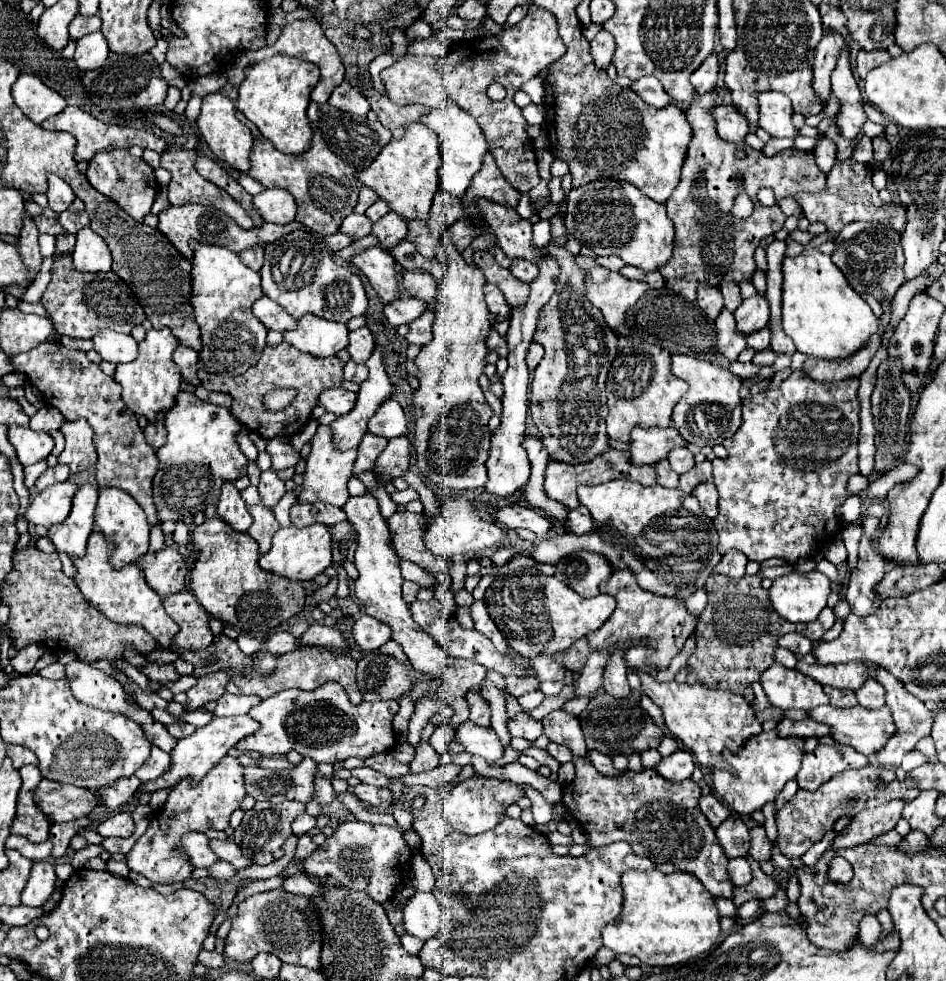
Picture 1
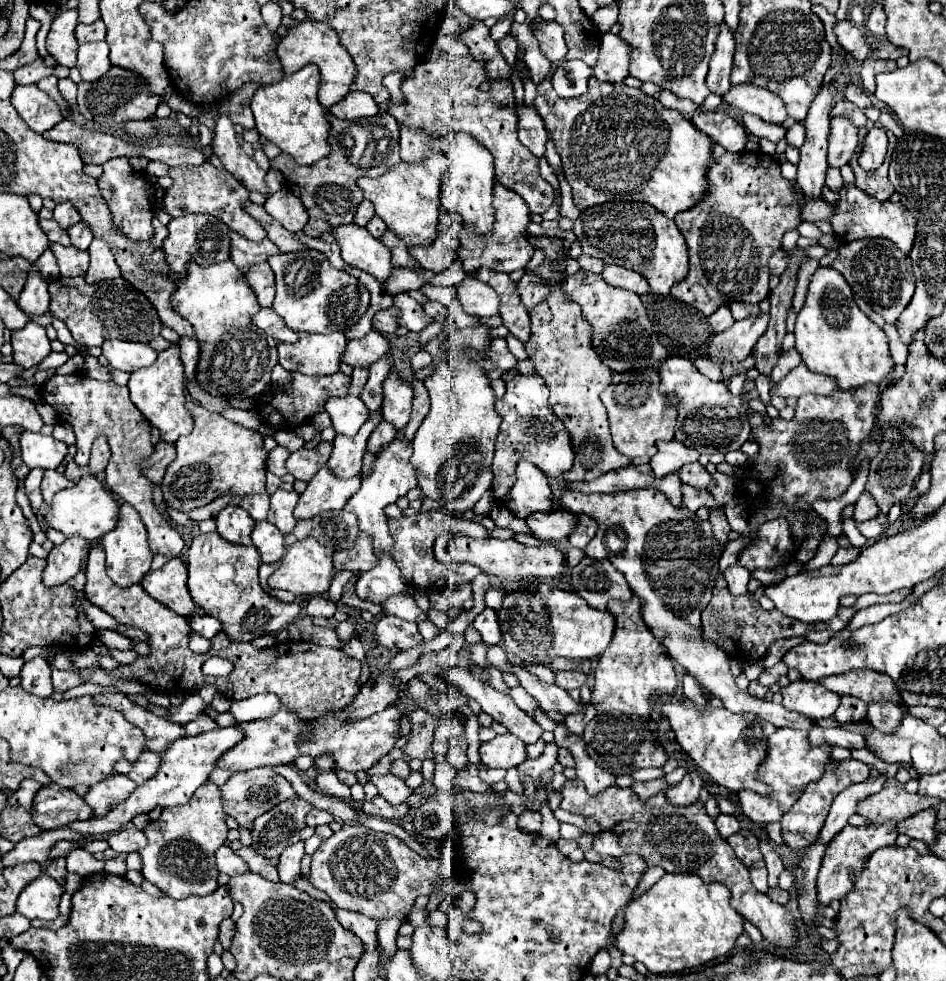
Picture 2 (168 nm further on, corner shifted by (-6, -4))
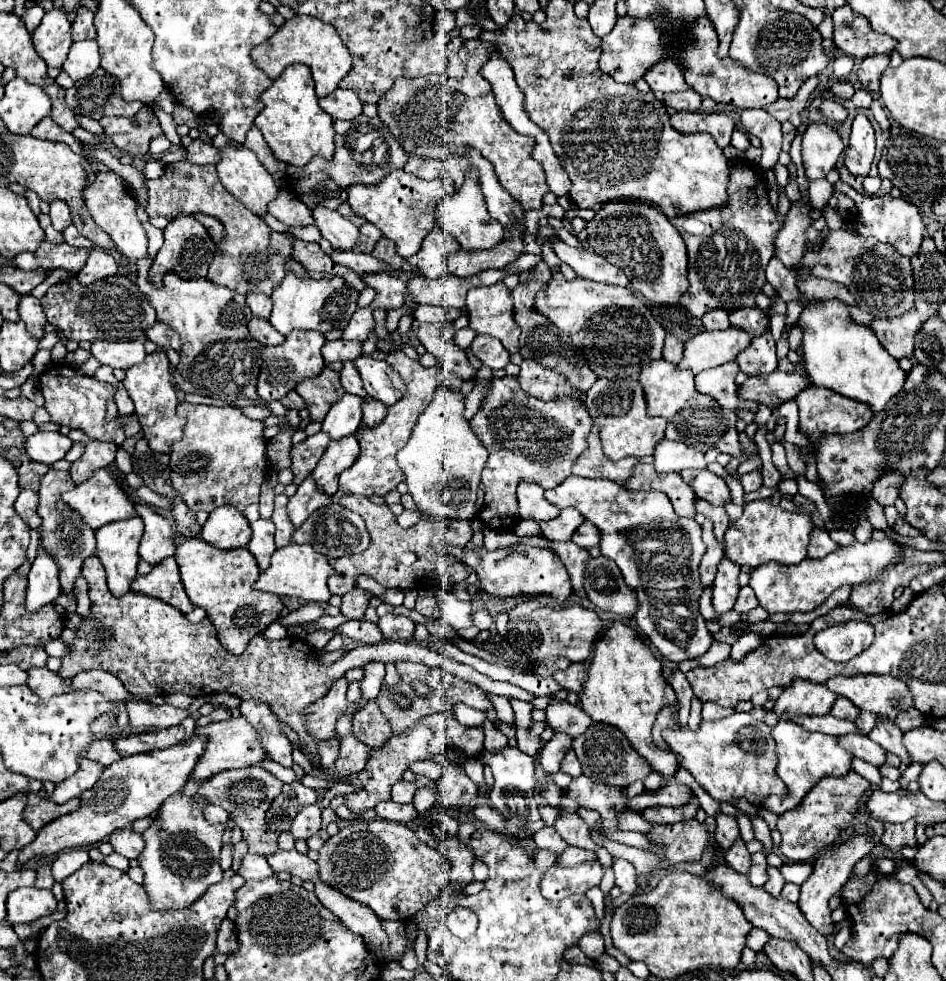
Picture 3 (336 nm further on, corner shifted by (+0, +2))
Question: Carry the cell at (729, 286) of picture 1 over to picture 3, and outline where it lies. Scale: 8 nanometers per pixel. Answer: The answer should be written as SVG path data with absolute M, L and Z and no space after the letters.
M753 306L753 308L741 308L741 310L729 312L729 322L735 324L735 326L741 326L741 328L747 330L751 336L763 334L765 328L769 326L769 320L767 320L765 312L759 310L757 306Z

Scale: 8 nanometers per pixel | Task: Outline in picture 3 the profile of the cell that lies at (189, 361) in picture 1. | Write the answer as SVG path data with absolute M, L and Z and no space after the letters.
M157 322L153 328L147 330L147 338L153 340L159 348L173 348L179 352L181 348L181 342L179 342L179 334L171 328L171 326L165 326L163 322Z

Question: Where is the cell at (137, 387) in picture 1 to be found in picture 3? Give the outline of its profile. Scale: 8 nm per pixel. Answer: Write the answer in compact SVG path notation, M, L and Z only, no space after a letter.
M163 350L149 354L141 364L133 366L127 370L127 376L123 380L125 390L129 392L129 398L135 404L135 414L139 418L139 424L145 432L145 440L149 442L151 450L155 452L169 452L171 444L181 438L185 418L179 418L175 414L175 408L179 404L175 388L171 384L171 370L169 370L169 360Z

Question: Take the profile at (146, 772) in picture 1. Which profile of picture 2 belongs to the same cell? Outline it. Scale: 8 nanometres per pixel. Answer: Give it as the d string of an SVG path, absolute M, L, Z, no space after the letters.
M143 752L133 764L129 764L127 760L119 760L119 762L115 762L115 768L119 774L131 778L135 784L143 784L151 776L155 776L155 772L159 768L159 754Z

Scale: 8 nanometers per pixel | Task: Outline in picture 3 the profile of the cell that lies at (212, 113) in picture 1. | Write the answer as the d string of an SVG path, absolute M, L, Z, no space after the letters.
M225 146L225 148L219 148L219 154L221 154L221 160L217 162L217 172L219 172L219 178L221 178L223 186L233 196L237 196L253 214L257 214L257 216L265 214L267 204L277 196L279 188L275 186L271 174L259 162L255 152L249 150L249 148L229 148L229 146Z

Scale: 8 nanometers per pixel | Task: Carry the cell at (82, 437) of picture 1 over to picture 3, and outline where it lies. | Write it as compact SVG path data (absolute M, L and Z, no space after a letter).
M89 440L85 444L85 450L79 460L75 460L69 468L69 474L75 484L87 480L95 470L105 468L113 464L117 452L117 444L113 442L101 442L101 440Z

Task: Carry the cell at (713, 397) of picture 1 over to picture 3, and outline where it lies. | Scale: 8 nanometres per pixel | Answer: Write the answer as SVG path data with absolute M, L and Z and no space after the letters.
M659 358L643 366L639 380L645 388L647 414L667 418L667 438L695 446L703 452L717 448L731 456L741 456L741 444L737 440L737 414L733 410L721 408L715 398L701 394L695 388L695 374L691 370L677 370L677 364Z

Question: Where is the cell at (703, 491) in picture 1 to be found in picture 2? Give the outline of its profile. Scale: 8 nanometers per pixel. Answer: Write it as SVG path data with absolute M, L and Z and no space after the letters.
M719 510L719 512L711 512L709 522L711 522L711 526L713 526L713 534L715 534L715 538L719 540L721 546L725 546L727 540L729 540L729 532L731 532L725 514L723 514L721 510Z

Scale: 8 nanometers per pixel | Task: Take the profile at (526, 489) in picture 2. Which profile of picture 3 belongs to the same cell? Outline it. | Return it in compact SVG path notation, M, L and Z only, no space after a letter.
M519 482L517 486L517 502L519 502L519 514L525 520L551 520L559 514L555 506L551 506L543 498L543 488L535 482Z

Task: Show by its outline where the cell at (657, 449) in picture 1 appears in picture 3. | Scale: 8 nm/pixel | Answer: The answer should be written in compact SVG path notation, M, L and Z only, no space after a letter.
M663 438L657 444L657 450L653 454L653 464L657 472L681 472L685 468L705 468L707 466L701 450L681 444L681 442L667 440L667 438Z

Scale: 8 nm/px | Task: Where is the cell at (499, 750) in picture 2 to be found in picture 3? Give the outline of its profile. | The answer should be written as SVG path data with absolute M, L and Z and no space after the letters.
M505 746L503 750L483 750L481 754L477 754L477 760L485 766L489 766L493 770L495 776L495 784L491 788L491 804L509 820L515 820L519 816L527 816L527 800L533 798L533 790L535 790L535 762L531 756L527 756L525 752L521 752L517 746Z

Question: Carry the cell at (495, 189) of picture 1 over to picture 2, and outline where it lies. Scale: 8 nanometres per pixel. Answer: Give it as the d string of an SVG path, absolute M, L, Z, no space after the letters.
M495 184L493 204L495 204L495 228L491 236L471 236L467 230L461 232L461 248L457 256L463 262L465 274L475 274L481 266L509 274L513 270L525 268L533 256L533 246L527 238L527 226L531 218L527 212L527 204L523 204L523 198L503 188L501 184Z

